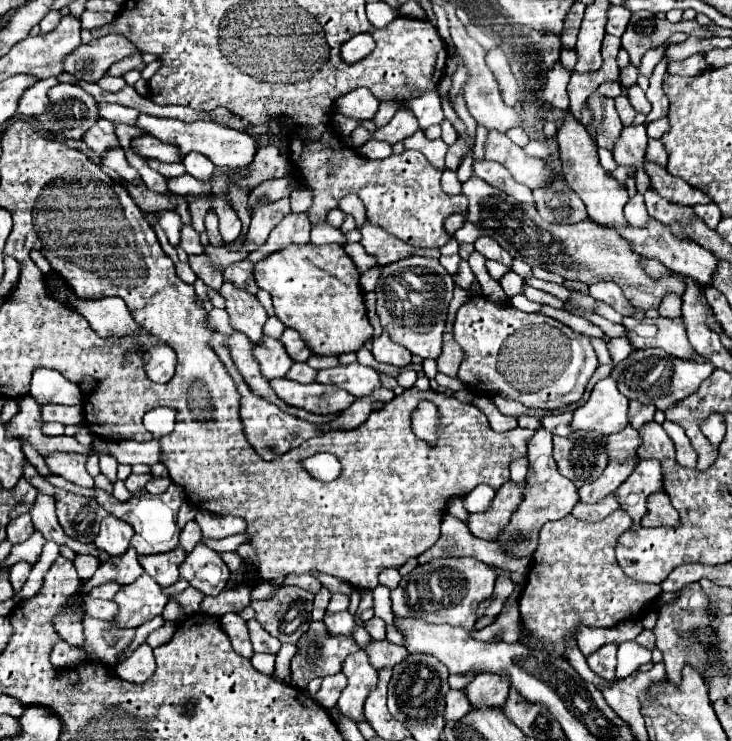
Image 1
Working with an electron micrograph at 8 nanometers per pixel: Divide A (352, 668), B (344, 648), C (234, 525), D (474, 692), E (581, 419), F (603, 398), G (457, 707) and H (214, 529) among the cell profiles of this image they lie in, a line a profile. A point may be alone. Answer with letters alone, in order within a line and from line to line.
A
B
C H
D
E F
G

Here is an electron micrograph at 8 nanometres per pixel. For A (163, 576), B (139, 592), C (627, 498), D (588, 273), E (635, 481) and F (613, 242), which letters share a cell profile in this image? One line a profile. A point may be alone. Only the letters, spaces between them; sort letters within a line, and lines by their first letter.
A
B
C E
D F

